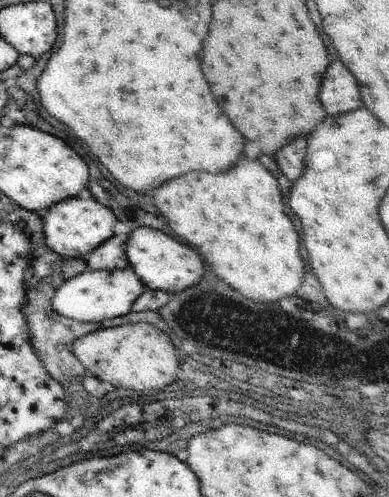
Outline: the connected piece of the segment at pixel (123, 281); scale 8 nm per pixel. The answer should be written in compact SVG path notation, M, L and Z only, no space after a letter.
M129 266L114 271L98 270L82 272L66 280L52 298L51 310L68 319L82 323L104 323L131 312L134 302L146 290L145 285Z

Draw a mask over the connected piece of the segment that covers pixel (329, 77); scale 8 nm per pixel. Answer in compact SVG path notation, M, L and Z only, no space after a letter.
M332 62L324 74L320 100L324 110L332 114L347 114L362 106L356 78L344 68L342 62Z

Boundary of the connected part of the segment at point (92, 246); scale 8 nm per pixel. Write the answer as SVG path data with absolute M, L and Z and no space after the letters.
M94 198L67 199L48 209L48 216L43 220L45 244L64 260L82 259L115 236L114 227L117 222L118 218L112 210L99 204Z

